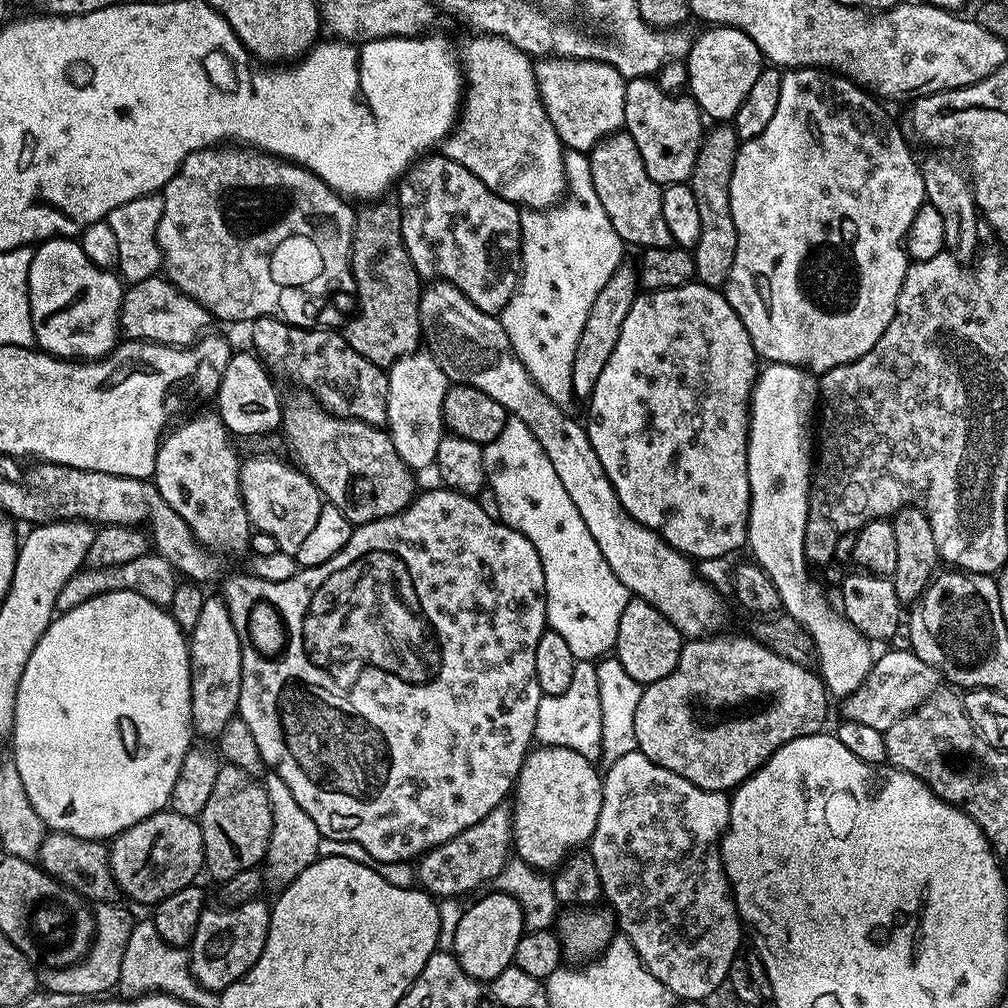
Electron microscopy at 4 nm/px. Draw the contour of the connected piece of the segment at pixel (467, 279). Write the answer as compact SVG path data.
M428 154L417 159L399 181L399 188L402 242L417 274L432 282L452 284L462 295L470 298L470 302L474 302L478 310L493 314L501 312L516 293L516 282L521 269L521 209L506 198L494 194L494 190L490 190L486 182L474 178L474 174L466 170L466 166L458 166L458 162L443 154Z

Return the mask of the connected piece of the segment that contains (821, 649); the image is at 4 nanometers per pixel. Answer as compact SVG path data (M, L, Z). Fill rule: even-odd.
M771 362L765 363L763 367L757 371L756 385L752 388L752 399L749 401L749 416L748 416L748 477L750 478L750 510L748 511L748 542L746 545L747 551L752 551L751 559L755 564L762 569L770 578L770 582L774 582L774 590L778 590L780 595L781 609L789 616L794 618L794 622L801 624L810 635L816 647L816 654L814 657L815 667L818 669L818 675L824 681L825 688L833 697L843 698L848 696L854 690L858 690L858 686L862 686L862 682L870 674L872 669L872 662L874 659L873 645L863 636L860 631L855 628L850 621L844 617L843 611L839 607L834 606L830 601L824 597L825 589L822 587L819 579L812 580L810 565L806 554L804 553L804 539L806 538L806 522L808 521L808 494L812 487L812 473L814 471L814 413L818 408L818 380L813 373L808 372L804 368L799 368L793 364L774 364Z

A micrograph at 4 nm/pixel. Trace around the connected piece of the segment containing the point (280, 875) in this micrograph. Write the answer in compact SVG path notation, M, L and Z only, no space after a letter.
M268 774L263 777L262 783L268 790L270 798L270 810L272 811L272 829L270 830L270 842L268 843L268 855L266 857L266 876L273 880L277 886L289 884L306 866L310 866L320 856L321 835L318 826L314 826L314 818L298 806L294 799L294 793L290 786L282 782L275 774Z

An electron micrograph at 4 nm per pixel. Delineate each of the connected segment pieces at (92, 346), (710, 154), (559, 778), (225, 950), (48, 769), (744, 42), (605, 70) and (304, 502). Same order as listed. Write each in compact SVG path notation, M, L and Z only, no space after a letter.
M79 239L43 241L33 251L28 275L35 347L61 358L99 360L107 356L121 335L120 303L124 290L125 285L115 271L100 268L82 254Z
M712 126L704 133L704 139L694 162L691 185L698 201L698 215L702 221L702 234L691 249L696 263L695 279L701 284L720 290L728 283L728 275L734 266L734 254L738 250L738 230L734 230L734 218L730 214L730 174L734 170L734 158L738 147L735 127Z
M536 746L529 751L528 757L524 759L522 770L516 779L514 799L511 801L510 807L512 810L512 846L515 855L527 862L531 868L537 870L545 870L544 868L552 868L551 870L559 869L560 865L572 855L574 850L583 849L591 841L594 830L598 826L598 814L602 814L602 790L604 789L601 769L598 770L596 768L598 767L595 763L588 761L581 754L578 754L577 751L566 749L564 746Z
M260 898L246 901L236 907L209 907L198 918L198 930L190 945L191 967L194 978L208 991L217 994L226 990L238 978L242 978L258 962L262 946L266 946L266 934L272 913L269 905Z
M130 590L98 594L98 598L90 598L90 602L74 606L74 610L61 612L53 619L46 634L42 634L38 646L34 646L34 654L30 654L30 662L26 662L26 670L22 670L22 682L18 682L10 756L22 778L22 786L26 786L26 798L30 798L30 806L38 810L38 818L42 818L51 831L108 842L122 830L134 826L134 822L142 822L142 818L150 818L169 807L174 782L178 782L178 770L182 770L182 758L186 758L189 748L194 744L188 641L185 629L174 622L167 607L150 602L150 598L142 598L142 594L134 594Z
M708 26L703 30L700 37L693 39L686 57L687 91L707 119L709 116L712 122L728 122L738 114L738 106L746 102L746 94L750 94L766 61L755 42L742 30L727 26Z
M545 56L534 64L539 96L560 142L569 151L589 153L599 140L624 128L626 77L597 60Z
M252 456L240 466L240 497L246 506L249 525L262 534L270 534L280 551L293 554L306 542L322 507L320 491L299 467L276 456Z

